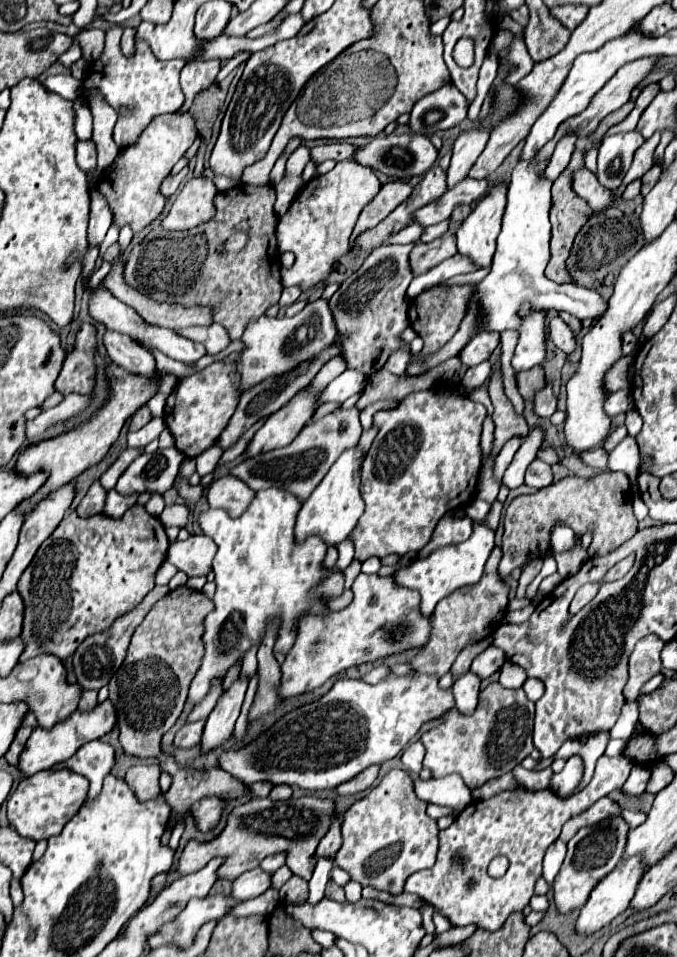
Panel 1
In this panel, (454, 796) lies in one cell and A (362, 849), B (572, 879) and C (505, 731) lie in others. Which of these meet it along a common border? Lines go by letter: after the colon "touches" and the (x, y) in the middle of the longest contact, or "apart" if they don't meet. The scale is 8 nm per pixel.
A: touches (415, 792)
B: apart
C: touches (458, 777)

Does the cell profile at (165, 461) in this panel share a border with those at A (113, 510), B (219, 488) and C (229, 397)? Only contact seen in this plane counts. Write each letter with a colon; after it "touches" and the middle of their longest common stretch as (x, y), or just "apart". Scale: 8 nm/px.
A: touches (125, 494)
B: apart
C: touches (180, 451)

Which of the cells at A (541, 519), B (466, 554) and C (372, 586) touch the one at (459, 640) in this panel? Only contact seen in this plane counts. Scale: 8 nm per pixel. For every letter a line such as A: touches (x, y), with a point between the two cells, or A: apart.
A: touches (499, 563)
B: touches (467, 585)
C: touches (430, 633)

